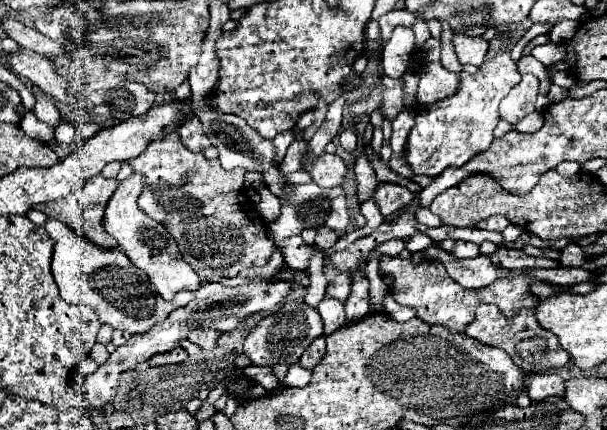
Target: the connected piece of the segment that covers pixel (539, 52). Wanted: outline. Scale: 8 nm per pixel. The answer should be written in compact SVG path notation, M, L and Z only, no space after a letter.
M543 44L543 46L535 46L531 50L531 56L535 56L543 66L549 66L553 62L561 62L565 58L565 46L563 44Z

